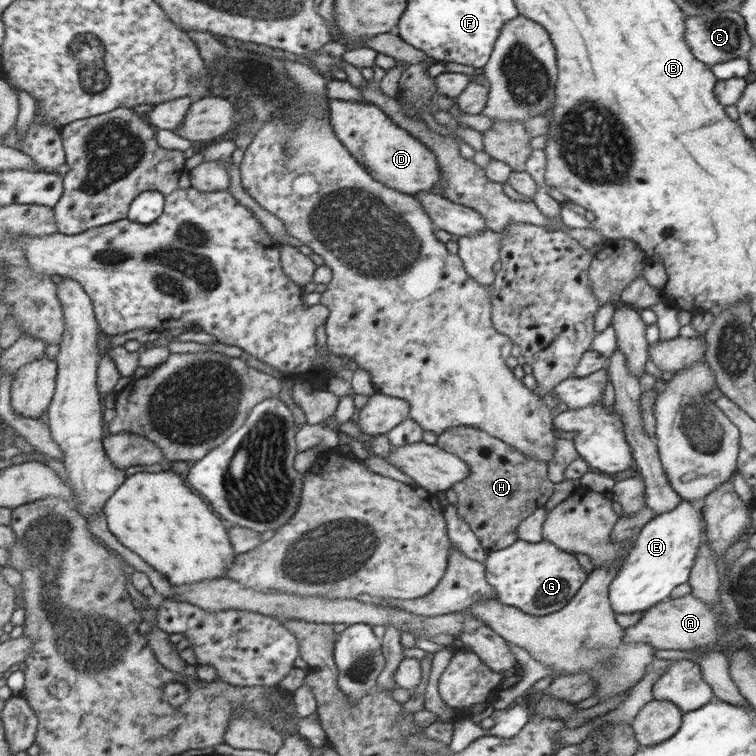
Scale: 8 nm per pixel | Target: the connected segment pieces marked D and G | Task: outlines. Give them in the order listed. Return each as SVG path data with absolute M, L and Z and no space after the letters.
M329 99L329 120L330 126L335 136L339 139L339 142L381 184L395 189L399 193L405 193L406 195L429 192L437 184L440 168L435 155L409 132L389 121L389 118L373 104Z
M520 538L508 548L490 551L483 567L485 582L497 594L495 599L531 616L543 616L566 607L588 576L573 554L557 549L548 541L529 543Z

